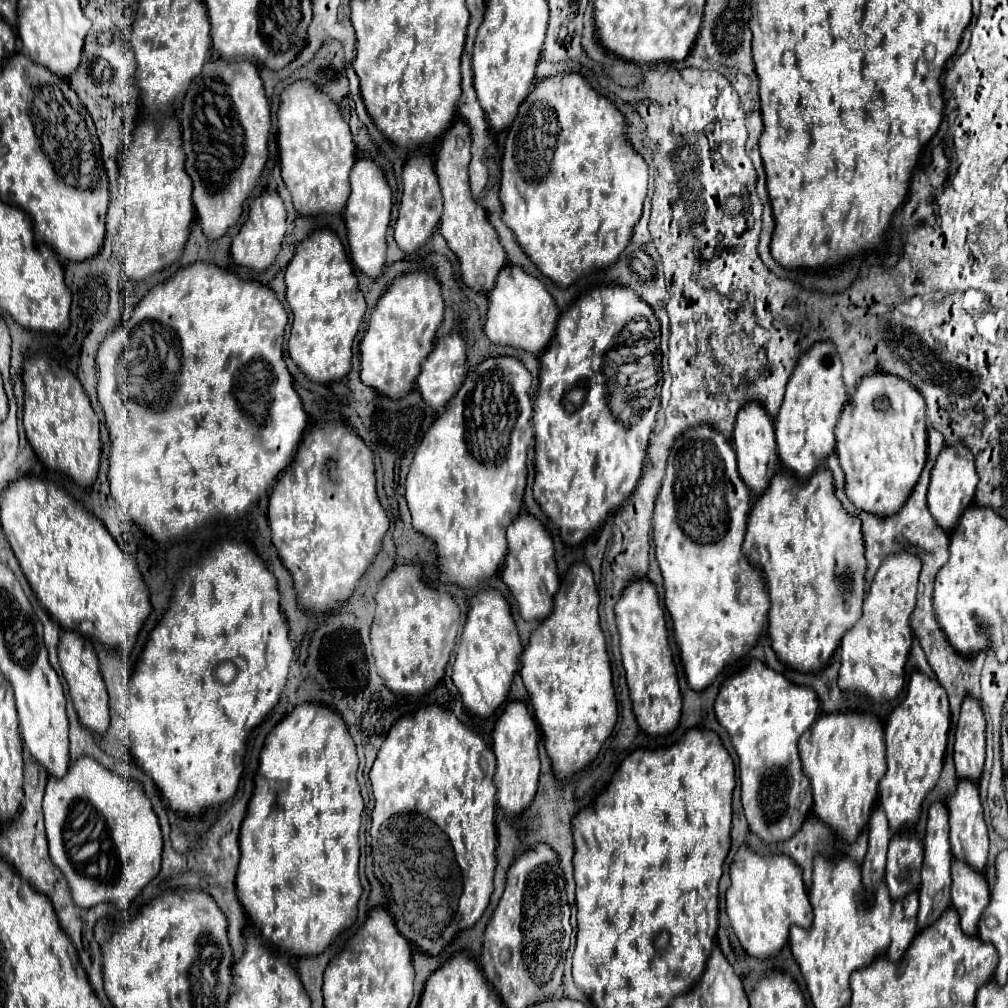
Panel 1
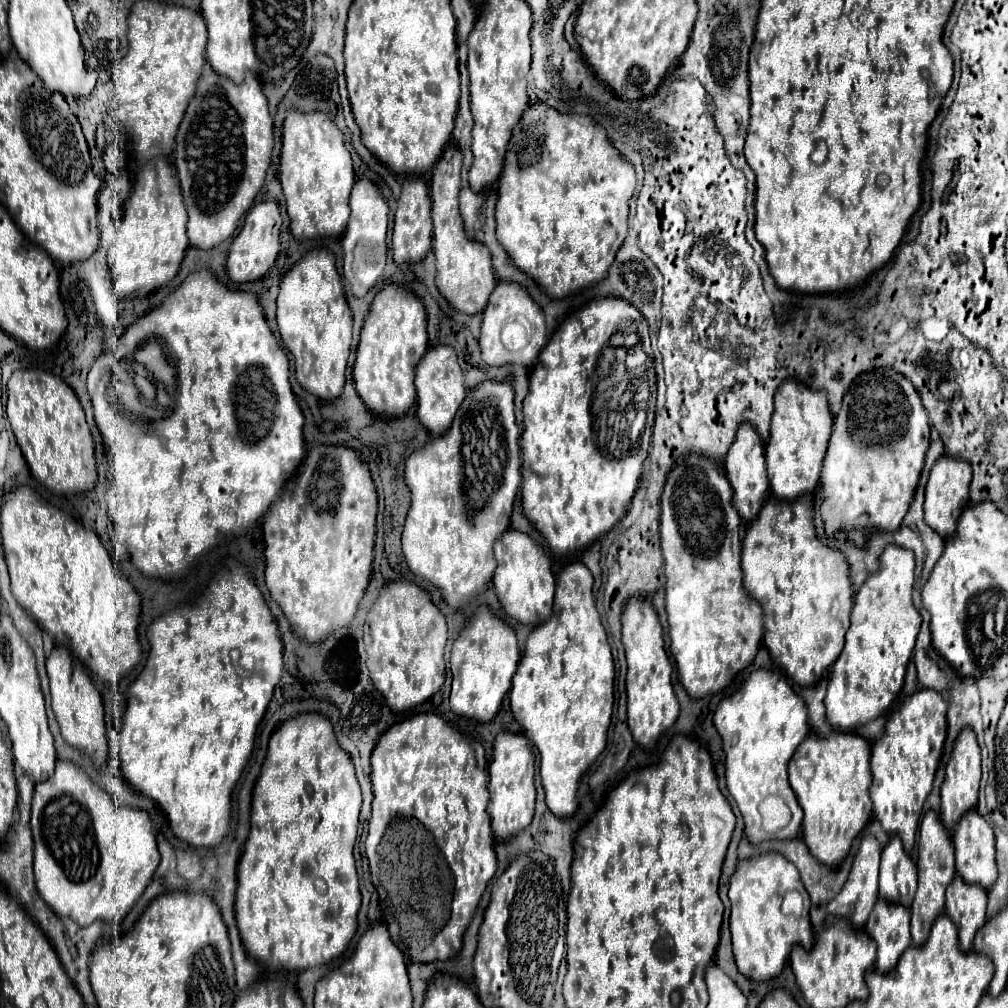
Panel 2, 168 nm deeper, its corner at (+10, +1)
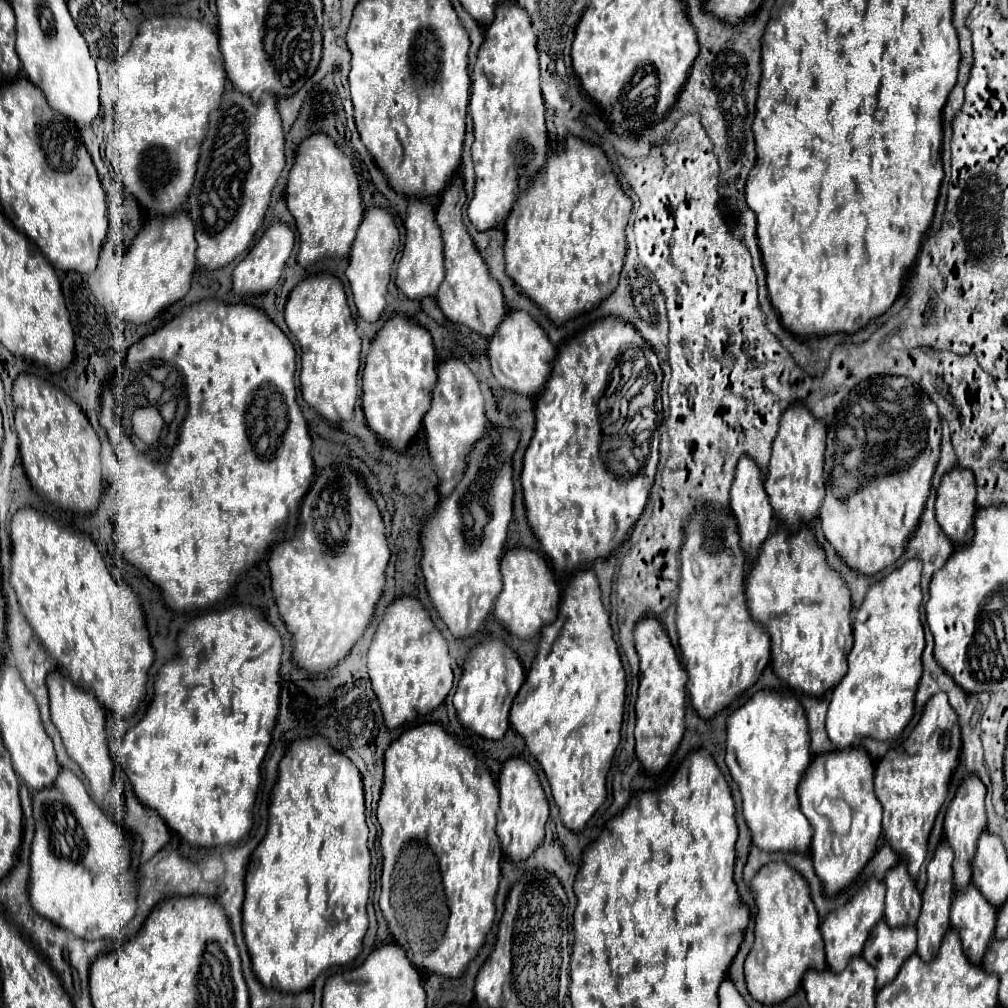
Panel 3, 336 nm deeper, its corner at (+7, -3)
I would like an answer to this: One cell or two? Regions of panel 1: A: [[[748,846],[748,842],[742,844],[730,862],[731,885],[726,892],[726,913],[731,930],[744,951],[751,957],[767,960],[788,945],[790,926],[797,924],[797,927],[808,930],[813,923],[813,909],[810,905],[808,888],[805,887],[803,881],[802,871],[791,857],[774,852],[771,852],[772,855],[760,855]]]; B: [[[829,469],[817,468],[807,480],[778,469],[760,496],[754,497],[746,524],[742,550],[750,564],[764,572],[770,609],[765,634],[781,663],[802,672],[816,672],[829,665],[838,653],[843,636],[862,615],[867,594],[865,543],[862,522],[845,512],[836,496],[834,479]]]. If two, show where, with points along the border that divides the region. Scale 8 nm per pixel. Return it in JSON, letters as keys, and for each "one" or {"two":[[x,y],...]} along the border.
{"A":"one","B":"one"}

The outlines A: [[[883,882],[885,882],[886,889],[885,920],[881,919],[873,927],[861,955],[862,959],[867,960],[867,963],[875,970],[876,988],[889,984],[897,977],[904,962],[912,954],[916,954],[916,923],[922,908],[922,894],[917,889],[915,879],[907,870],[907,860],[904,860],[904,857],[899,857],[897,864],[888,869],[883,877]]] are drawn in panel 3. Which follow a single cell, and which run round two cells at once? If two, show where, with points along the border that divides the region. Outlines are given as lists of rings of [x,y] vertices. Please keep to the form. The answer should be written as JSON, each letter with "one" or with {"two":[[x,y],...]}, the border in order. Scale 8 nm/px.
{"A":{"two":[[885,920],[892,926],[900,924],[915,925]]}}

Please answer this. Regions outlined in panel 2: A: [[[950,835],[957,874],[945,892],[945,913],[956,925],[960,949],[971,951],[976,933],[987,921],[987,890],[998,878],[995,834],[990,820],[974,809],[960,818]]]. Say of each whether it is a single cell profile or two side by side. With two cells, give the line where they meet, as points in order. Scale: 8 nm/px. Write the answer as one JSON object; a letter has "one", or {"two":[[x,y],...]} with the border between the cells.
{"A":{"two":[[957,874],[970,883],[978,883],[986,891]]}}

